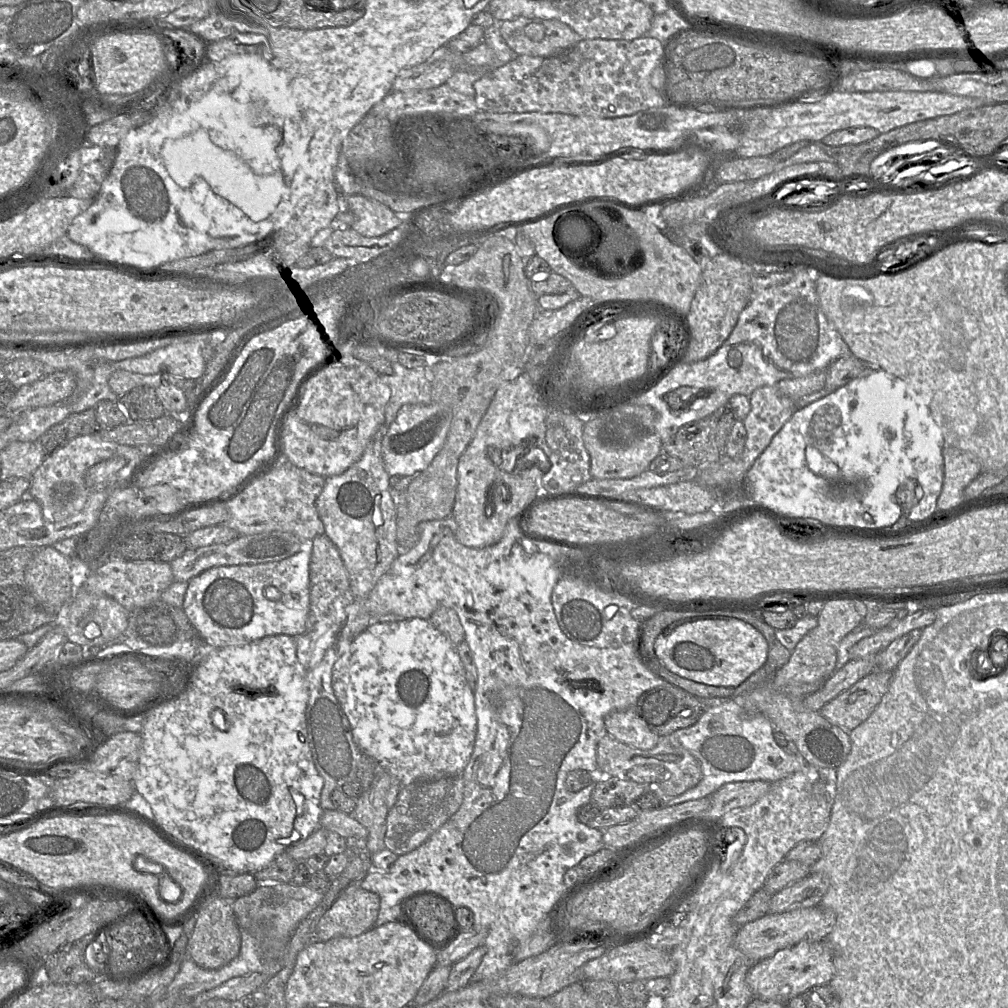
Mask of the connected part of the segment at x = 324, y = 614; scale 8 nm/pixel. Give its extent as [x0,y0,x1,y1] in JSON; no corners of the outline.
[296,533,354,669]

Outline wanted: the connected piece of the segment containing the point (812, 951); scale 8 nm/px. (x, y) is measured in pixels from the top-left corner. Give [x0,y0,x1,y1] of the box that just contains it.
[747,939,834,1004]

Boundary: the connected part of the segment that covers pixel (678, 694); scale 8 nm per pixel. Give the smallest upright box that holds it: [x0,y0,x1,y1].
[638,683,703,736]

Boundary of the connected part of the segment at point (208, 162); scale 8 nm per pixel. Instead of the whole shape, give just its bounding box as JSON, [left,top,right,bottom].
[161,129,285,222]

